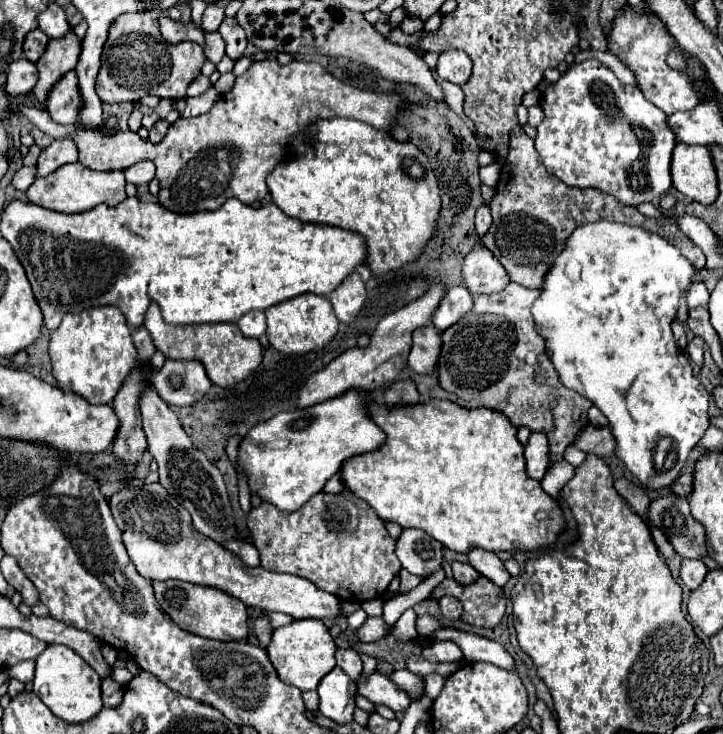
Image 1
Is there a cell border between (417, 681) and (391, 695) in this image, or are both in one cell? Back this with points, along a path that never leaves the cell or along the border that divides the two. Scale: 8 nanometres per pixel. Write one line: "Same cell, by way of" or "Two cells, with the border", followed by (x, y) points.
Two cells, with the border (388, 676), (388, 679), (393, 684), (399, 686), (401, 690), (404, 690), (412, 701)

